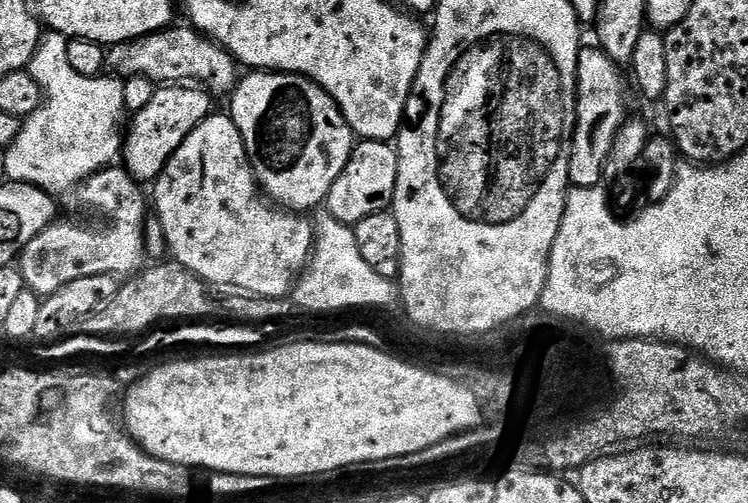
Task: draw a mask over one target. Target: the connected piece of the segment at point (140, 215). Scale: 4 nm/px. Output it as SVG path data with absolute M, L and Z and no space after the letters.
M120 166L104 168L81 182L75 189L74 196L80 199L82 207L97 212L102 219L108 220L108 224L93 232L63 222L51 224L46 230L42 230L38 238L29 242L18 257L18 267L27 291L45 298L75 279L90 278L91 275L131 278L141 271L146 264L142 239L146 196L145 193L144 196L140 193L140 188L141 185L133 182L127 171Z

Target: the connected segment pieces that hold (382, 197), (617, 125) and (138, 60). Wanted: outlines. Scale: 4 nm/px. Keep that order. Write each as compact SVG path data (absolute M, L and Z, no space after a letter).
M360 140L353 147L350 158L342 170L342 174L338 174L338 178L330 190L326 201L326 210L340 224L355 226L358 222L362 222L362 218L370 218L370 214L389 211L392 207L394 190L397 186L398 154L396 153L395 147L391 143L382 140Z
M598 46L581 47L576 71L576 129L568 167L568 182L572 188L595 188L601 183L610 146L614 146L614 138L626 119L624 80L620 72L618 65Z
M173 26L155 32L143 40L131 40L129 44L113 44L105 51L104 67L117 78L142 76L157 86L176 86L181 82L195 82L209 93L231 93L238 83L237 61L214 40L191 26Z

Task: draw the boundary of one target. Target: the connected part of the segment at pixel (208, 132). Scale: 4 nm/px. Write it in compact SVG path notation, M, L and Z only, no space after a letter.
M210 114L207 116L206 119L202 121L200 125L197 126L194 131L191 132L188 137L186 137L183 142L178 146L178 150L174 155L172 155L168 161L166 162L166 166L161 170L159 176L156 177L154 181L154 187L156 189L153 190L152 196L150 192L150 200L156 203L156 212L154 212L155 219L159 220L160 225L162 226L162 230L164 231L164 242L167 248L167 251L170 253L172 252L171 259L175 261L175 263L181 264L183 268L186 269L188 272L192 272L197 276L200 280L206 281L206 283L215 286L217 289L220 290L243 290L248 293L249 296L265 296L266 298L274 298L275 300L279 300L281 298L287 297L289 293L293 291L294 285L298 279L298 277L305 271L306 265L312 255L312 246L316 242L316 229L314 227L313 221L309 219L307 215L304 214L293 214L287 210L281 210L277 205L269 202L264 193L260 190L260 185L256 182L256 176L252 172L252 163L248 160L248 155L246 154L246 146L242 142L242 134L238 130L238 126L236 123L233 122L231 115L224 114L224 116L216 116L217 114Z

